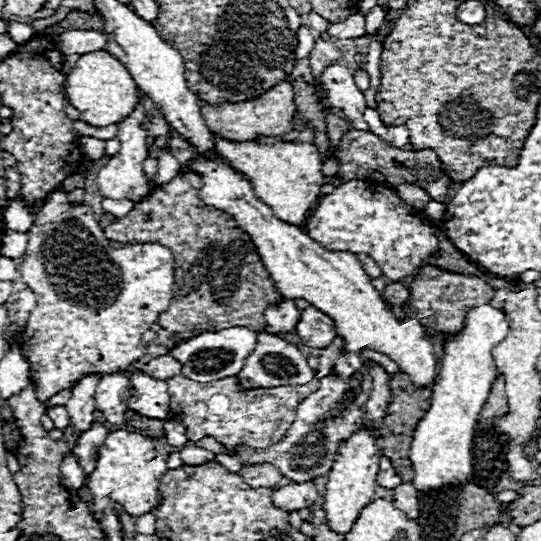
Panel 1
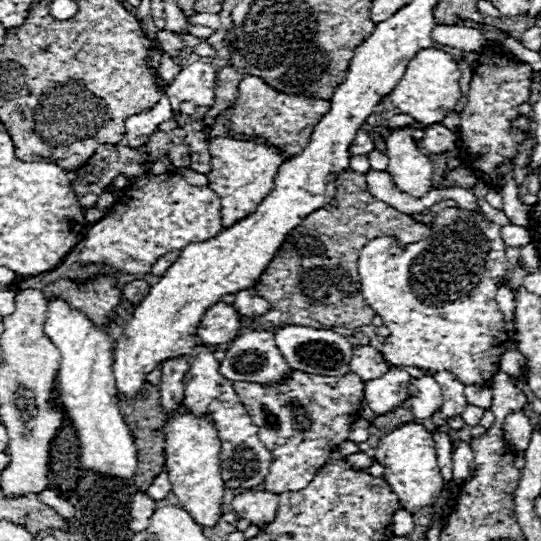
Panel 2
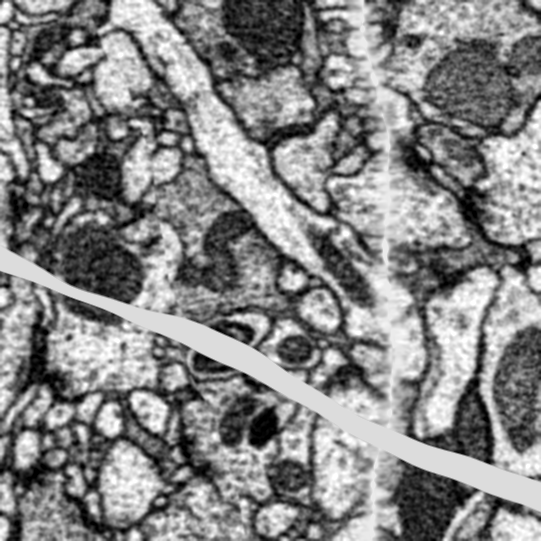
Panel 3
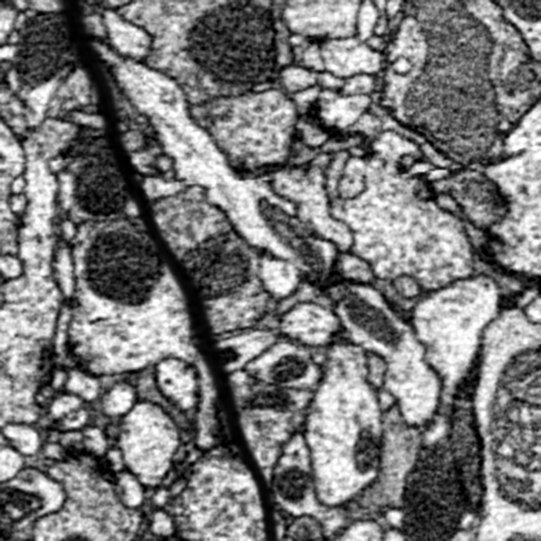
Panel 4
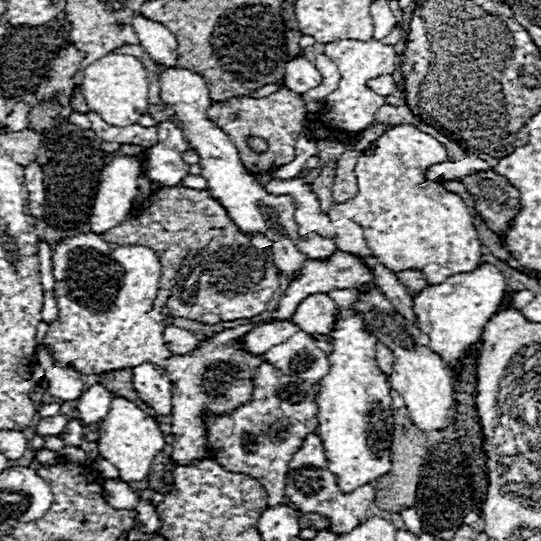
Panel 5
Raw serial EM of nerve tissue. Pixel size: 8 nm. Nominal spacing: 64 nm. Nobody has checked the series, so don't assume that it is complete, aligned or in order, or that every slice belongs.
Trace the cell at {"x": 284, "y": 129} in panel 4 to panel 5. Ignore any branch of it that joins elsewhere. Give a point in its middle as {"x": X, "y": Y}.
{"x": 278, "y": 118}

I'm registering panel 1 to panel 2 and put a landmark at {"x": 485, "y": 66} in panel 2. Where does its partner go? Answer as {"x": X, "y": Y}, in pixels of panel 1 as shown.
{"x": 47, "y": 69}

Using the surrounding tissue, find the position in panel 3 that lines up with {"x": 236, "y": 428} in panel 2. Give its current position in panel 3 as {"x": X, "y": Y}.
{"x": 297, "y": 433}

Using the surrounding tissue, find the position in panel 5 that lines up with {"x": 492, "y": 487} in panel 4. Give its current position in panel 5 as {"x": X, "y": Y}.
{"x": 498, "y": 482}

